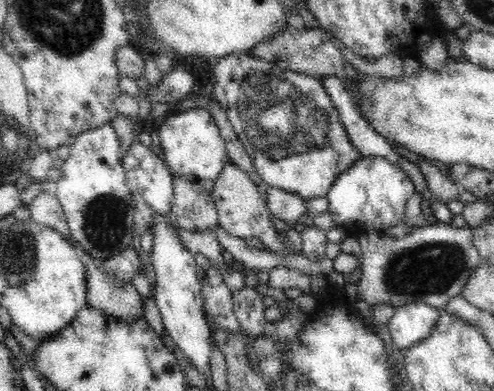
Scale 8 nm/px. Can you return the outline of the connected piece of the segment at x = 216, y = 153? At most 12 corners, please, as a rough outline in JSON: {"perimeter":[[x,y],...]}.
{"perimeter":[[180,109],[156,126],[173,174],[212,192],[229,161],[212,114]]}

